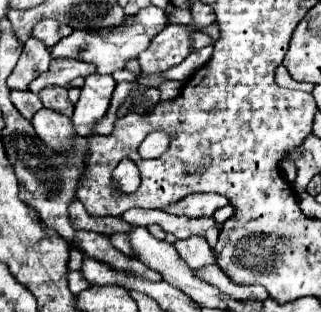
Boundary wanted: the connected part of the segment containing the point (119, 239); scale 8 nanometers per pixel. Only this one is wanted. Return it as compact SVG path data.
M112 234L110 240L112 240L112 244L114 244L120 252L124 252L126 256L132 256L132 246L130 246L128 234Z

